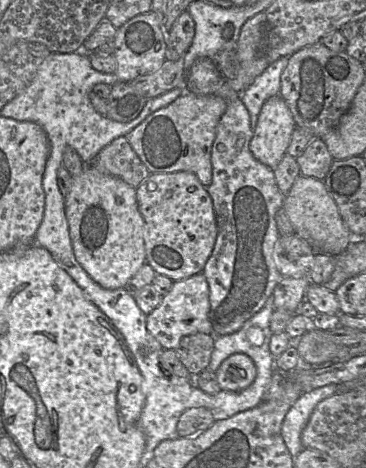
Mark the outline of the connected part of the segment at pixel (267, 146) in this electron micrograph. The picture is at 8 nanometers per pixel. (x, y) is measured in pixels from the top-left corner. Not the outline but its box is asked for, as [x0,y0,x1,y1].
[250,96,295,170]

